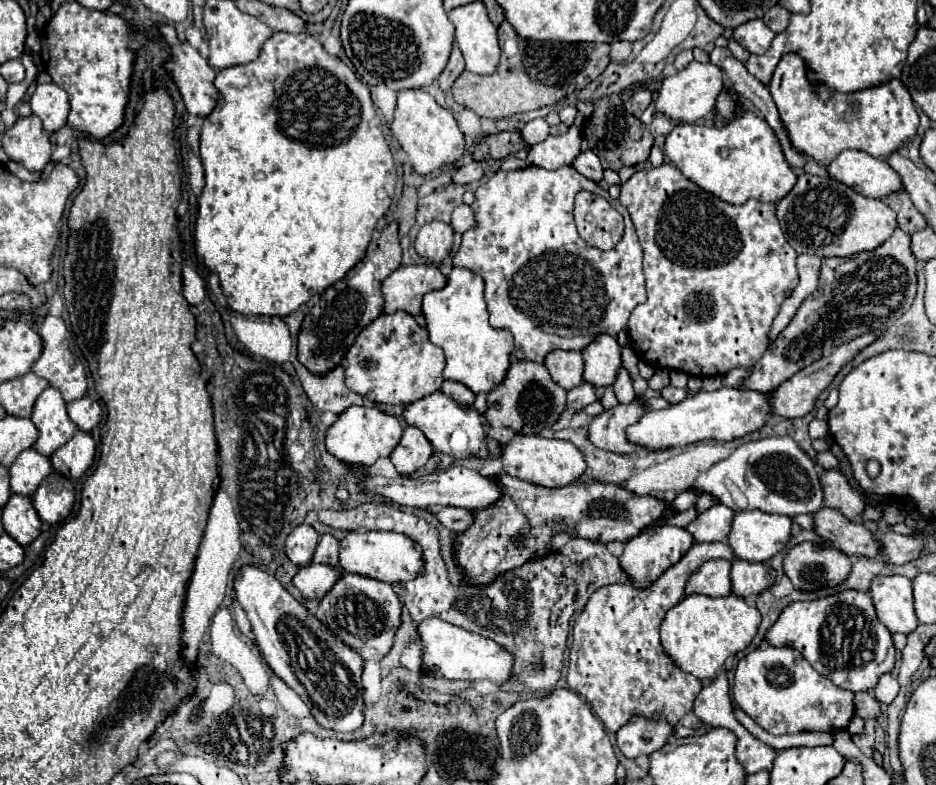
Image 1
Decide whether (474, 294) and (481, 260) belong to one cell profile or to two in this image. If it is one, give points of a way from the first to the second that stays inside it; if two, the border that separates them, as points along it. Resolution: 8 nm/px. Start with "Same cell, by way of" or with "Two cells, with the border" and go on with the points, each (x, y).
Two cells, with the border (455, 267), (467, 268), (472, 272), (476, 272), (476, 274), (479, 274), (484, 279), (484, 298), (489, 312), (489, 323), (494, 328), (496, 328)

